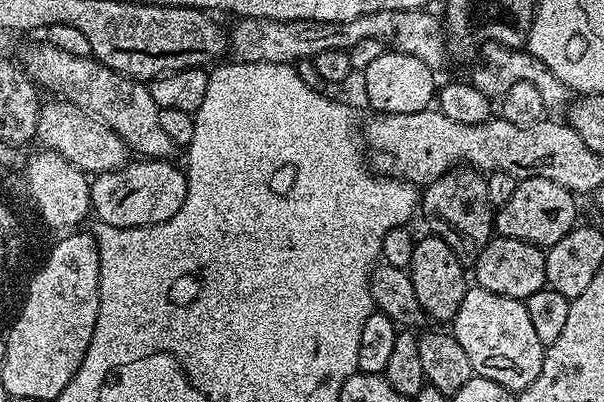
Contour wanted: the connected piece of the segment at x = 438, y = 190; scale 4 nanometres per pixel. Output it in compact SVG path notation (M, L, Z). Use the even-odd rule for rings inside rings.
M458 166L445 176L440 176L435 182L424 185L419 196L419 212L420 215L425 215L425 220L429 223L428 231L443 242L447 242L447 246L451 246L453 253L462 262L477 261L481 251L494 239L495 209L487 194L487 179L476 168Z

